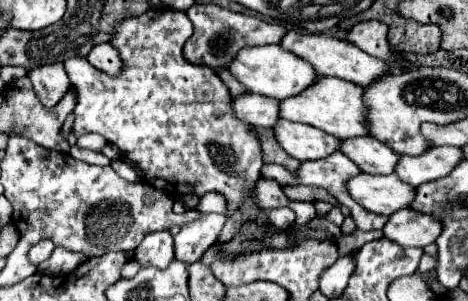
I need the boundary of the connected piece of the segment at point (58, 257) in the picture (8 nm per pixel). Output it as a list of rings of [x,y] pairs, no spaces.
[[[56,248],[52,260],[42,262],[38,266],[38,270],[44,272],[44,274],[58,276],[58,274],[68,274],[68,272],[76,270],[80,264],[84,264],[88,260],[92,260],[92,256],[80,254],[80,252],[70,252],[70,250],[64,250],[64,248]]]

